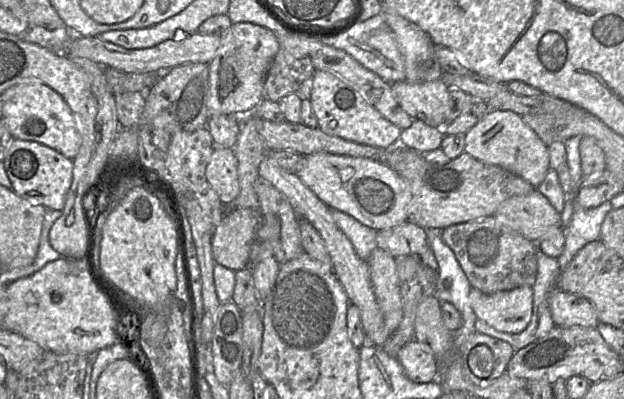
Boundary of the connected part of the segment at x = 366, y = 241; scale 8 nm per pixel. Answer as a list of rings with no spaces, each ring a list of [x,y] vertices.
[[[331,209],[331,215],[338,228],[351,241],[357,255],[361,259],[367,260],[377,247],[378,231],[361,224],[350,215],[339,210]]]

